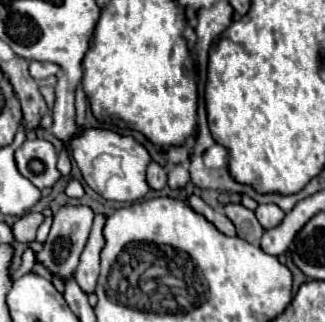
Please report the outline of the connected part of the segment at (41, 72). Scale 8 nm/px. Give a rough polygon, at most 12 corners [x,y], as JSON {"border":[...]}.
{"border":[[30,61],[30,75],[39,87],[55,87],[60,67]]}

